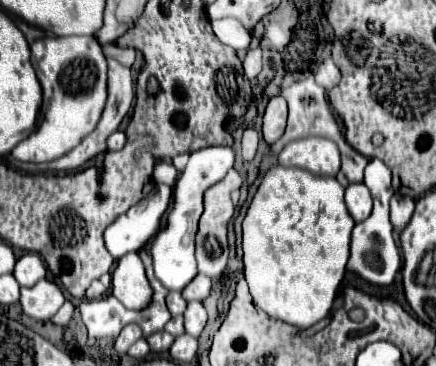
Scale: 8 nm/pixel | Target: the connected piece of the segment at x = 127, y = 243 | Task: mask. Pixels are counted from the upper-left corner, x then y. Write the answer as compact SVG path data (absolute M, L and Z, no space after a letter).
M164 183L156 185L154 191L136 203L126 215L120 215L104 233L106 249L114 259L126 253L140 251L148 239L160 229L160 219L168 209L172 189Z

